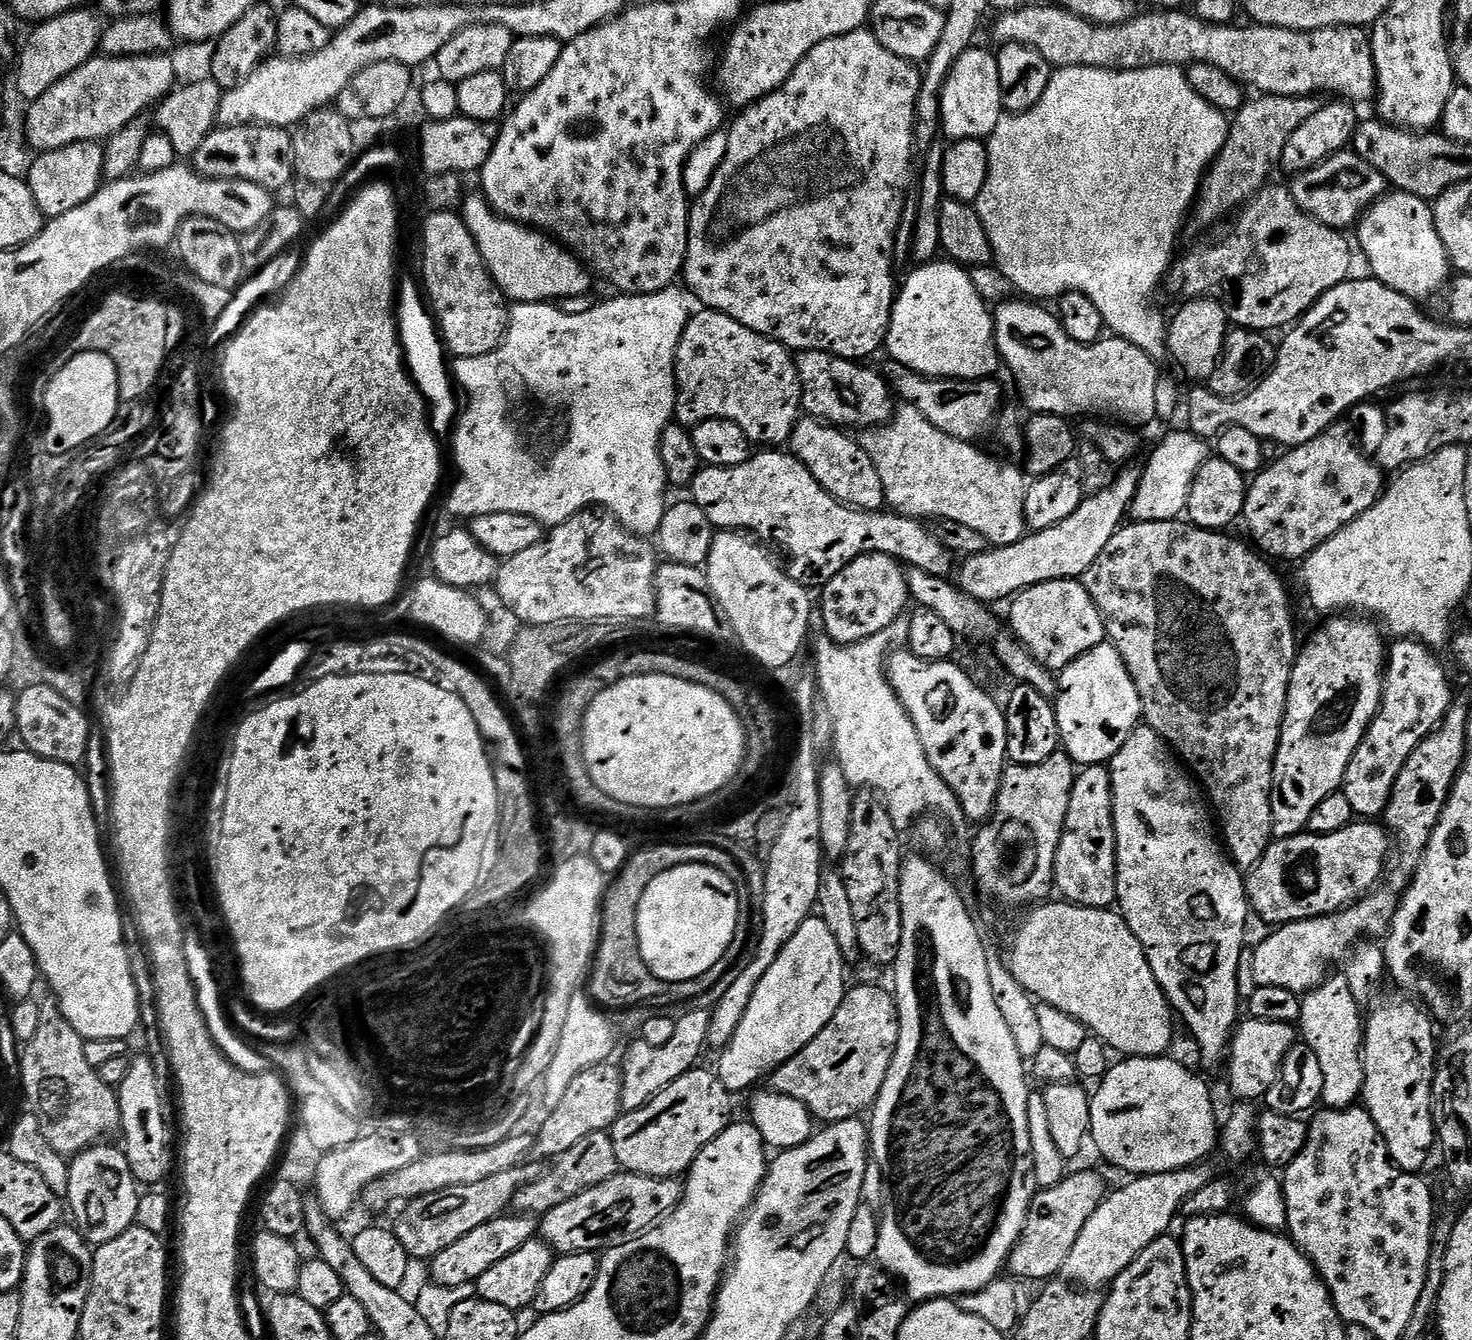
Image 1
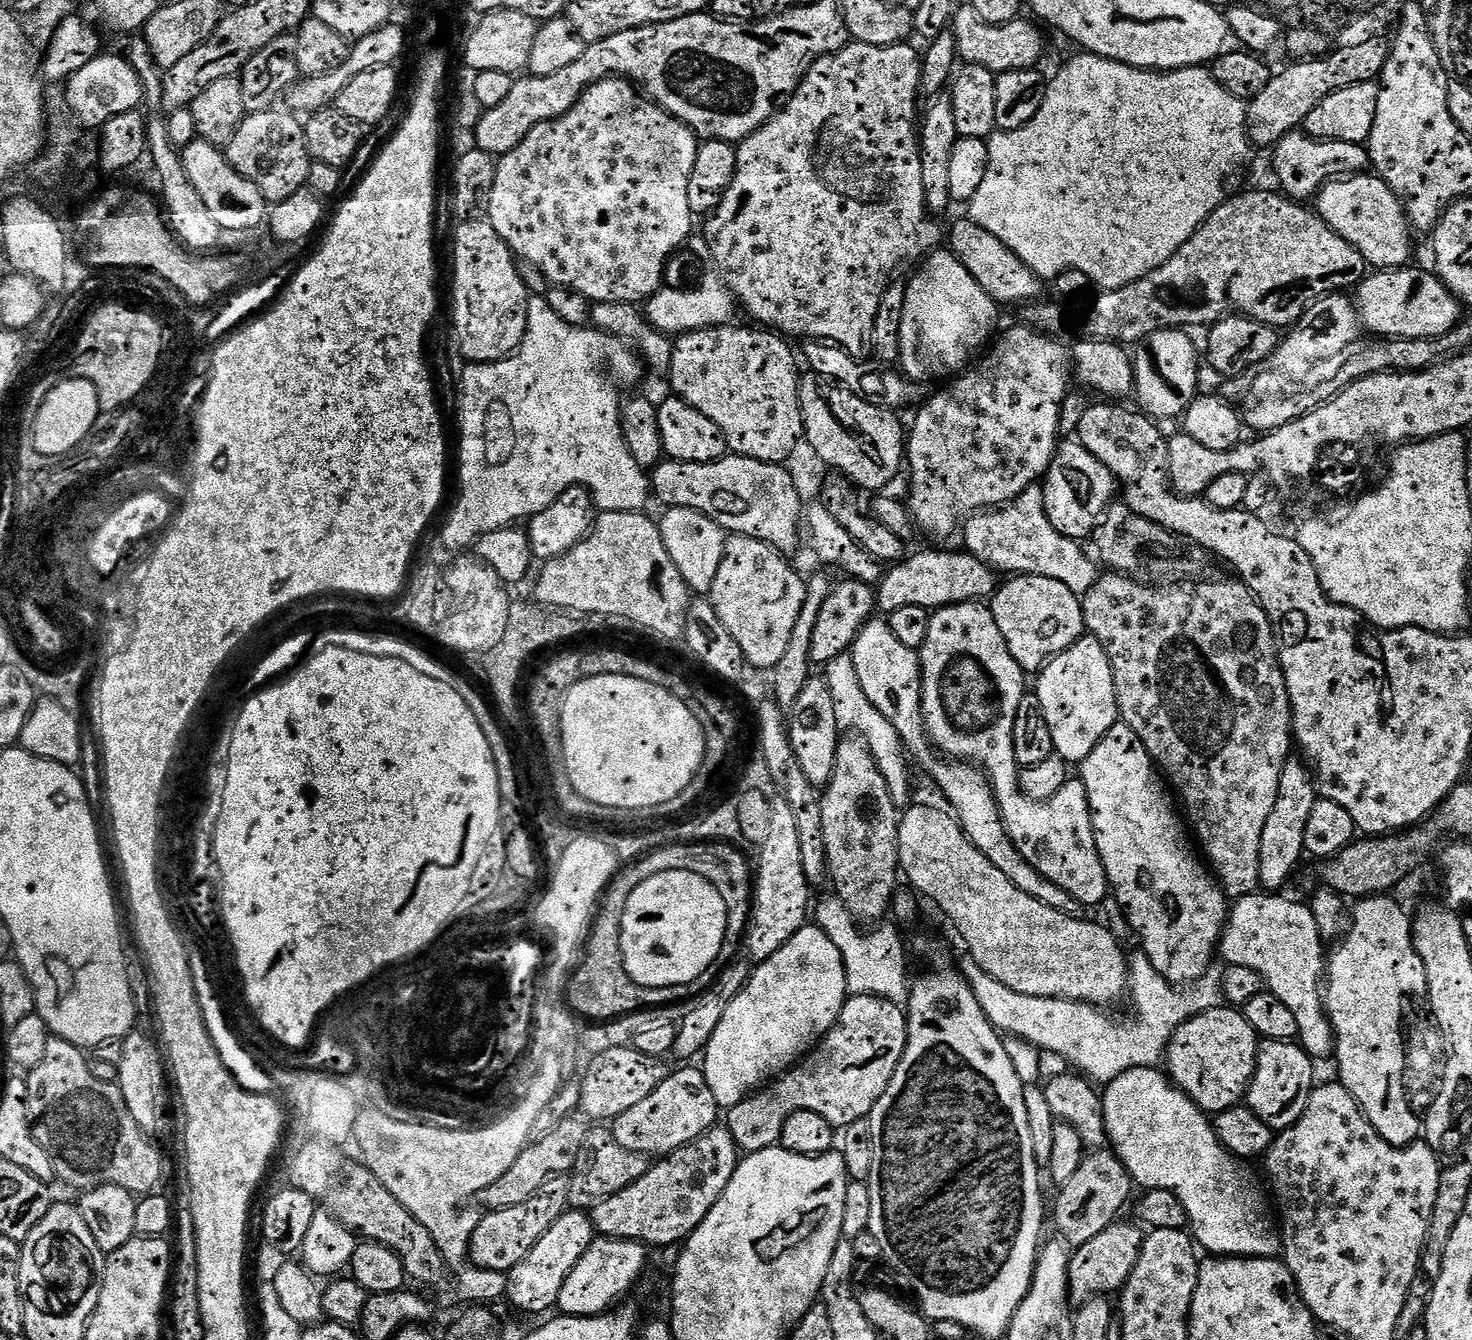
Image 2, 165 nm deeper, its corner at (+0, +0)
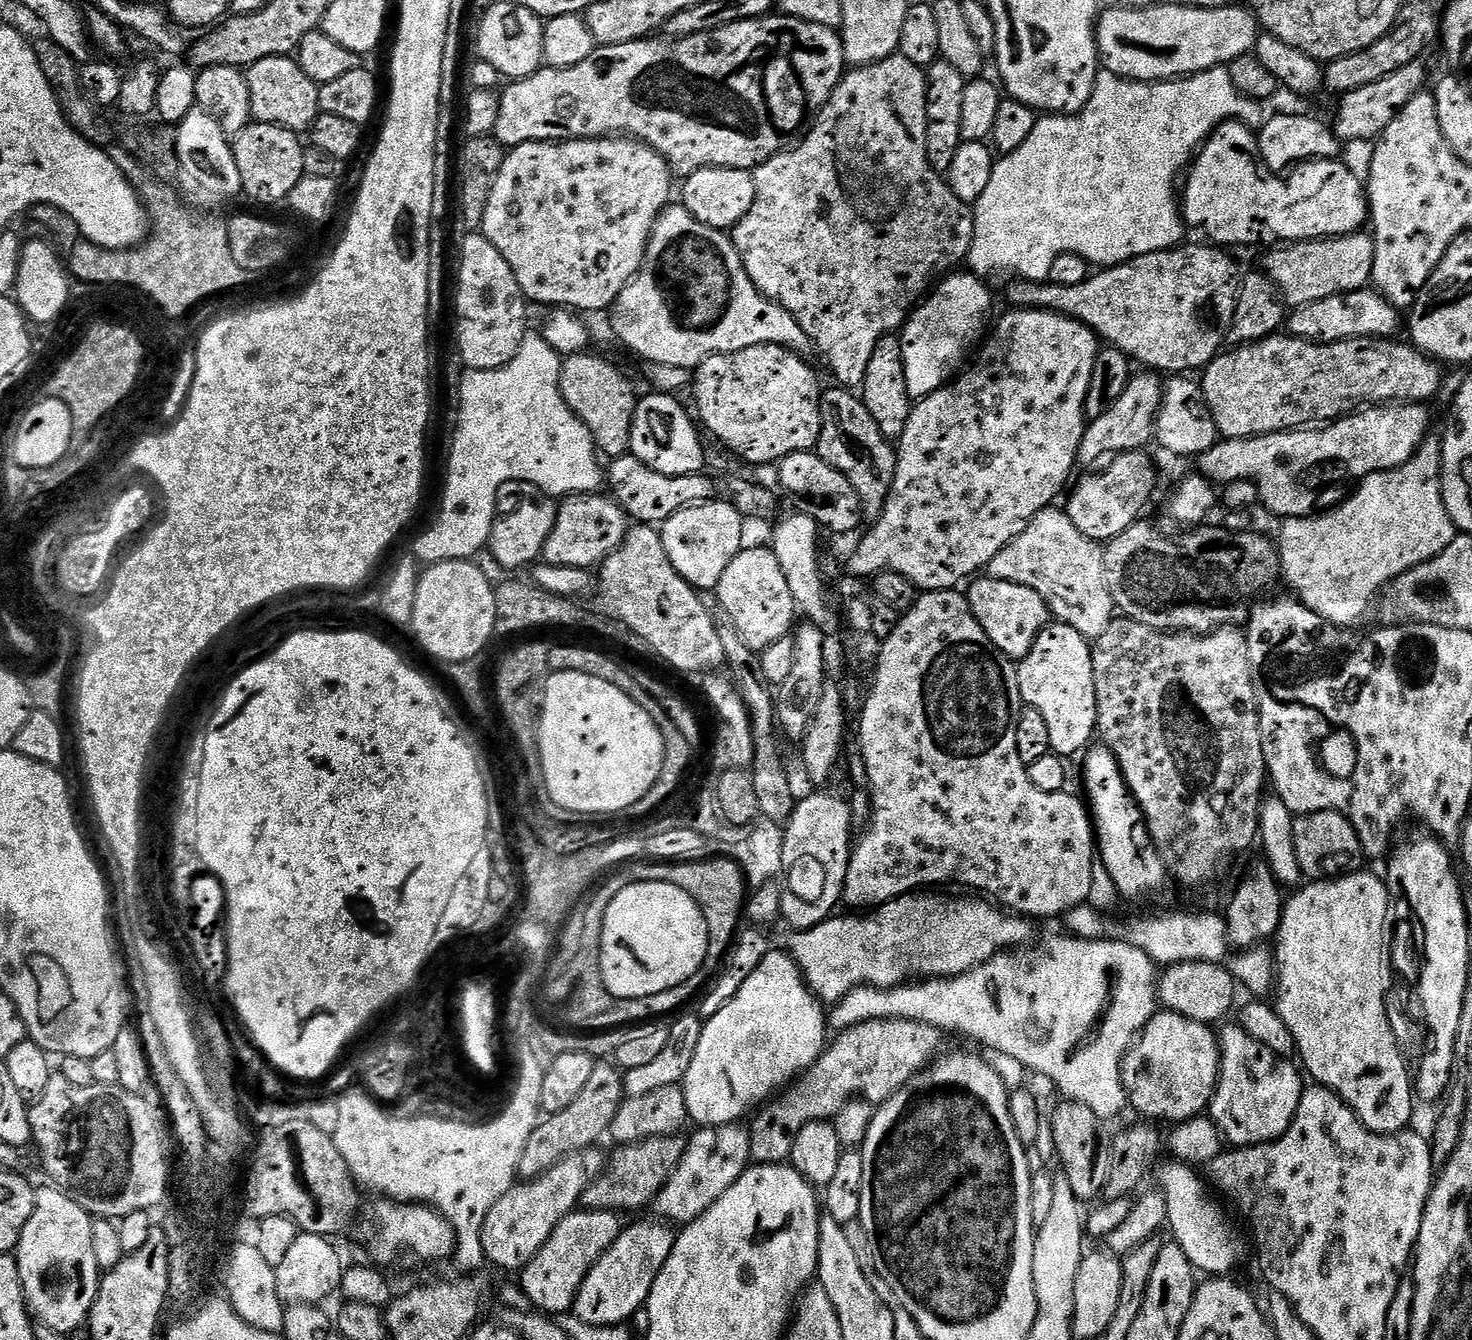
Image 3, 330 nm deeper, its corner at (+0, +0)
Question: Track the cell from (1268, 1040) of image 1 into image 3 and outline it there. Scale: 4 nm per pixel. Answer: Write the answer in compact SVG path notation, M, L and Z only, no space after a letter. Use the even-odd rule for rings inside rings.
M1160 1010L1152 1017L1136 1043L1129 1048L1128 1055L1124 1057L1124 1065L1120 1067L1120 1077L1125 1090L1128 1091L1129 1105L1133 1109L1136 1107L1144 1115L1141 1117L1152 1122L1179 1122L1209 1111L1222 1071L1222 1045L1219 1035L1212 1031L1209 1025L1187 1020L1177 1012Z

